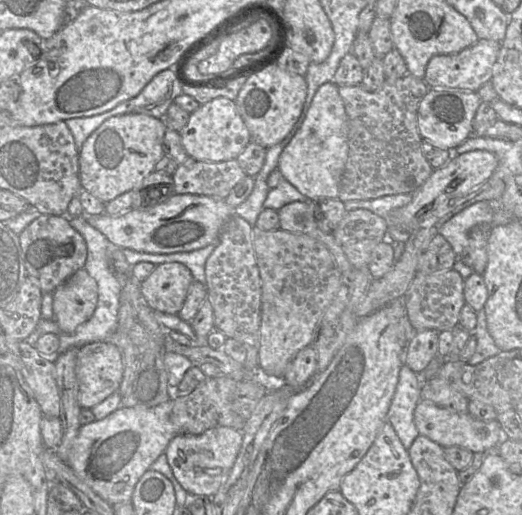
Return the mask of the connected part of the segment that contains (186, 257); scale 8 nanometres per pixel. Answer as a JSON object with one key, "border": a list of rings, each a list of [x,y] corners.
{"border":[[[79,192],[72,198],[68,205],[67,217],[71,226],[82,235],[86,242],[87,260],[83,268],[93,279],[95,279],[98,285],[98,302],[92,317],[85,323],[79,325],[73,333],[61,332],[57,323],[52,319],[46,320],[41,318],[39,320],[35,330],[30,334],[26,341],[33,346],[34,343],[44,334],[52,333],[59,335],[59,354],[62,354],[73,347],[82,347],[89,343],[111,341],[113,339],[113,334],[117,329],[121,289],[125,284],[125,281],[131,275],[133,265],[139,262],[149,262],[154,265],[179,262],[189,268],[195,281],[205,284],[206,286],[205,265],[209,256],[220,243],[219,240],[216,240],[212,244],[199,250],[173,254],[153,254],[137,252],[128,248],[121,249],[110,242],[101,232],[88,222],[87,216],[84,215],[84,210],[80,203]]]}

